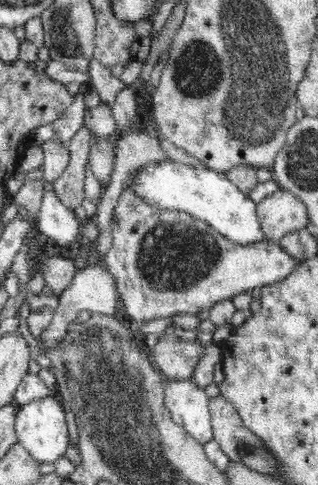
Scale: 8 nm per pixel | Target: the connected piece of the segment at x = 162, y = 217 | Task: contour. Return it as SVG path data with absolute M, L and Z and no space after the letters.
M131 179L125 181L115 204L110 232L112 244L102 261L116 282L123 314L133 324L159 319L170 323L175 315L196 315L199 311L210 310L220 301L285 279L301 263L301 260L289 257L278 242L268 240L253 246L239 245L189 212L153 206L135 192Z

